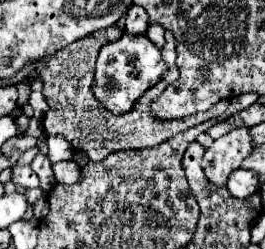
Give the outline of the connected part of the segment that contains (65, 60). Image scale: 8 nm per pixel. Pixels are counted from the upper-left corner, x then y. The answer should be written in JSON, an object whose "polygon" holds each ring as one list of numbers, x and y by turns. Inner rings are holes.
{"polygon":[[110,26,106,30,98,30,82,40,76,40,74,44,70,44,70,48,64,48,62,52,54,54,50,60,44,60,44,62,38,62,34,64,42,82,44,82,44,98,48,102,48,112,44,116,44,130,46,134,52,134,52,136,64,136,74,150,82,150,88,154,90,160,94,162,100,162,104,160,108,154,112,152,118,152,118,150,130,150,130,148,150,148,150,146,156,146,156,118,150,114,150,104,156,100,156,88,166,88,170,86,172,82,176,82,180,76,178,76,178,68,176,68,176,44,174,44,174,36,170,32,166,32,166,44,162,48,162,54,166,54,166,62,170,66,168,74,154,86,150,88,148,92,144,92,142,96,142,102,138,100,138,104,134,106,134,112,128,112,126,116,114,116,112,112,106,112,106,108,102,108,102,104,98,104,98,100,94,100,94,94,90,92,92,88,92,78,94,78,94,64,96,64,96,56,98,56,98,50,110,42,110,38,118,38,118,28,116,26]]}

